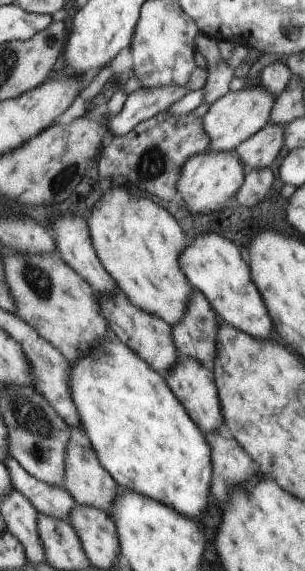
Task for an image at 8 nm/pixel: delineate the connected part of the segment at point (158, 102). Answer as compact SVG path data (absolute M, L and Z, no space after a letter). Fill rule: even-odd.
M199 67L191 72L187 85L158 86L155 89L139 87L127 95L121 112L111 117L111 137L123 136L141 121L167 111L172 103L182 99L188 92L201 89L205 81L205 68Z

